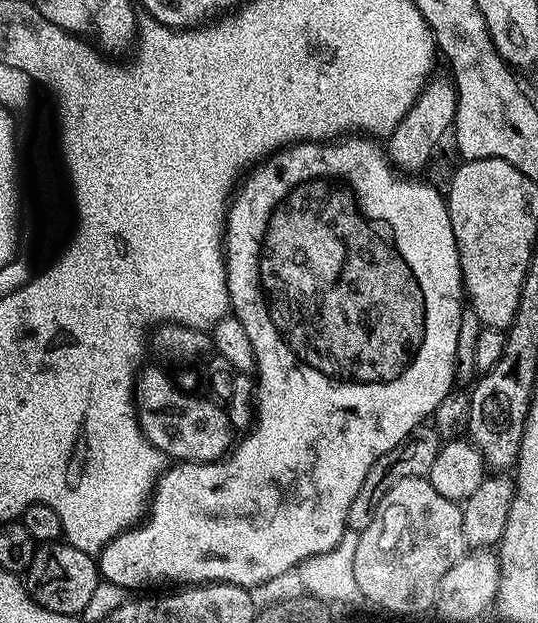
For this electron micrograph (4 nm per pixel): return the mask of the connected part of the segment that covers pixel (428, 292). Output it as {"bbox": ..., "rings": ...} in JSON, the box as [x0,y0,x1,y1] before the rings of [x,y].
{"bbox":[99,135,463,591],"rings":[[[346,135],[331,141],[299,141],[296,145],[286,145],[283,149],[278,149],[266,157],[264,161],[252,166],[244,174],[239,188],[232,194],[225,218],[225,228],[223,230],[223,248],[225,251],[225,278],[227,279],[227,291],[229,292],[229,303],[232,316],[243,323],[243,331],[247,331],[247,339],[253,348],[253,363],[255,366],[255,377],[259,382],[259,388],[255,393],[255,420],[251,428],[244,434],[245,437],[236,442],[233,448],[221,458],[220,461],[182,461],[173,463],[161,474],[157,485],[153,488],[151,500],[147,506],[140,523],[117,534],[115,539],[111,539],[99,554],[99,573],[106,581],[112,585],[118,585],[123,590],[145,591],[148,585],[161,585],[164,581],[174,581],[174,586],[189,587],[194,583],[224,583],[226,585],[243,585],[254,587],[253,585],[265,585],[268,581],[273,581],[276,577],[281,577],[284,573],[296,570],[307,559],[315,555],[323,555],[331,551],[339,543],[339,539],[347,531],[347,511],[351,511],[351,503],[355,495],[359,495],[359,487],[363,487],[363,479],[367,479],[367,471],[379,459],[379,455],[387,455],[395,443],[399,443],[406,437],[415,426],[428,422],[432,418],[435,407],[443,403],[443,399],[454,388],[456,367],[456,344],[459,336],[460,315],[463,308],[463,286],[461,283],[461,264],[459,263],[459,251],[455,243],[455,231],[451,231],[451,215],[446,198],[433,185],[428,185],[425,181],[413,181],[417,179],[406,179],[392,162],[386,157],[386,150],[382,148],[376,140],[370,139],[365,135]]]}

